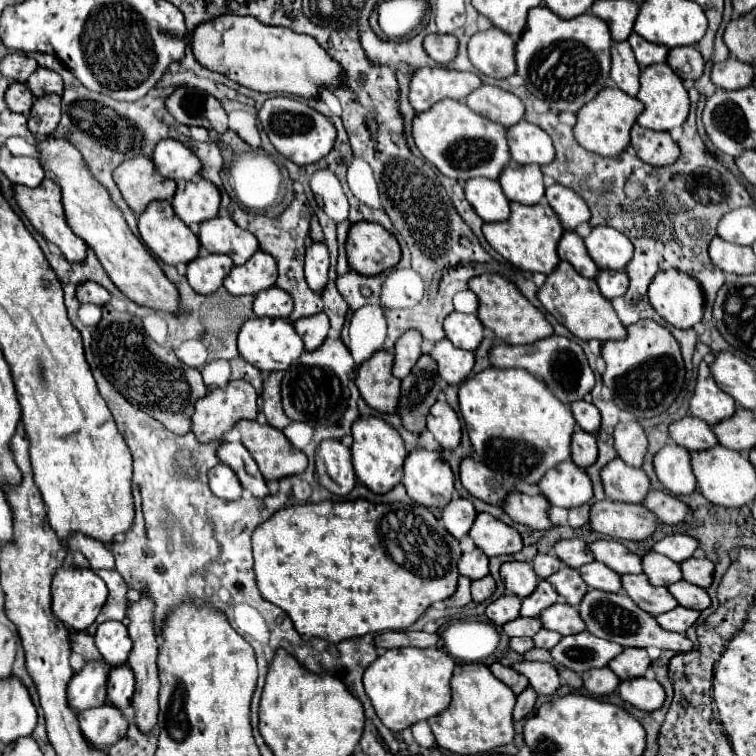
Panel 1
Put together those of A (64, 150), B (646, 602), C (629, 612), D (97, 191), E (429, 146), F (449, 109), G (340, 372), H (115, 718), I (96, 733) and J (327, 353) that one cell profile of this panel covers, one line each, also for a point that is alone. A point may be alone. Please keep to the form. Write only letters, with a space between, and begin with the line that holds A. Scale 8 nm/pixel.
A D
B
C
E F
G J
H I

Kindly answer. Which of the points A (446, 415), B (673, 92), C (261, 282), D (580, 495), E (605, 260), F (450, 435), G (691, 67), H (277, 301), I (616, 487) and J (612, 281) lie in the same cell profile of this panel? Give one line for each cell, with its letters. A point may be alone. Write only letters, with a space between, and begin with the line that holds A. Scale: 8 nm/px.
A F
B
C
D
E
G
H
I
J

